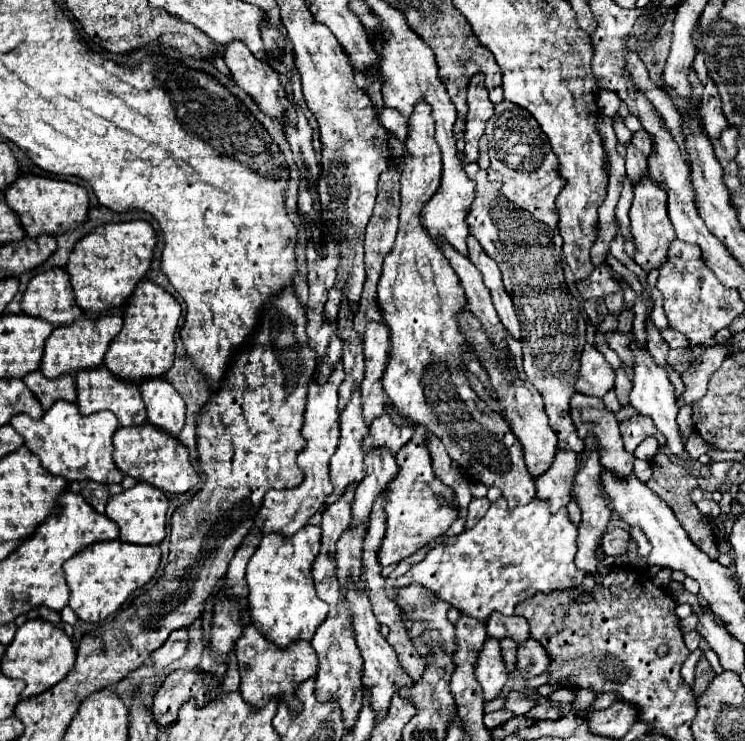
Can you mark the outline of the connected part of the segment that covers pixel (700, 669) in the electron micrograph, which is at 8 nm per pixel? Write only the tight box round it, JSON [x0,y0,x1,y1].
[693,656,715,696]

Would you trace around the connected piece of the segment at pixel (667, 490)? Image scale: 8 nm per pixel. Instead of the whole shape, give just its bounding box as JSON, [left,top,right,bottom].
[647,450,719,558]

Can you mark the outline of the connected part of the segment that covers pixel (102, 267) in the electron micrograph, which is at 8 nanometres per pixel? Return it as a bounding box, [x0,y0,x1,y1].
[65,220,155,316]

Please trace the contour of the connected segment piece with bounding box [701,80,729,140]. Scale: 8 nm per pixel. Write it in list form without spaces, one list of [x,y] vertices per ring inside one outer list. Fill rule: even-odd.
[[[709,80],[705,84],[705,94],[701,100],[701,118],[705,124],[705,132],[711,140],[715,140],[723,128],[727,128],[727,120],[723,116],[721,110],[721,96],[717,92],[717,86],[713,84],[713,80]]]

